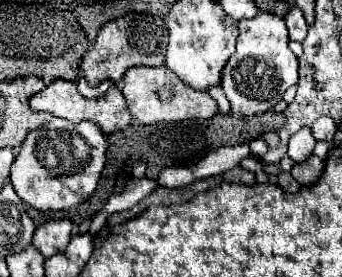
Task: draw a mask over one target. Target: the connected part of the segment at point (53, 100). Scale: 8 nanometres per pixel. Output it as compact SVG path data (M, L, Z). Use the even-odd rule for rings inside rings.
M55 80L51 82L49 86L45 86L41 92L37 92L35 96L29 98L29 104L33 110L41 110L41 112L49 112L53 116L59 116L59 118L67 118L71 122L83 122L83 120L89 120L97 126L101 126L101 130L105 134L111 134L115 130L123 130L131 124L131 114L127 110L127 104L125 104L125 98L121 94L121 90L117 86L111 86L105 94L101 94L99 98L83 98L77 90L77 84L73 82L67 82L67 80Z

